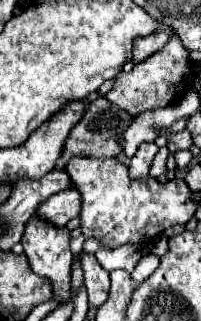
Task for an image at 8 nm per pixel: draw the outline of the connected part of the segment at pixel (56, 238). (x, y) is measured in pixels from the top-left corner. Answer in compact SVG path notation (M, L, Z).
M36 216L30 218L26 224L24 236L22 236L22 246L24 254L28 256L30 268L34 274L44 276L52 284L52 298L62 304L72 298L72 280L70 280L70 270L72 270L72 252L70 252L70 232L68 228L56 228L50 222L44 222Z

